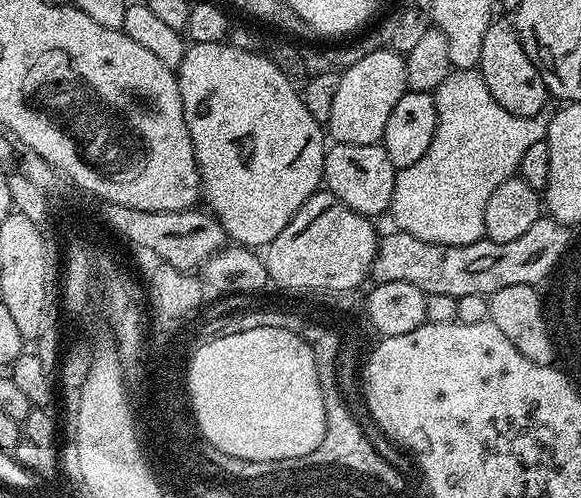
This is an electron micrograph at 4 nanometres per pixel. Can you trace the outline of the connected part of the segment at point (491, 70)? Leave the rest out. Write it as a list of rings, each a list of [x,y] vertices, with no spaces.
[[[491,20],[488,31],[484,31],[477,70],[482,74],[488,91],[492,91],[492,99],[496,99],[504,111],[512,111],[512,115],[521,117],[537,117],[543,112],[548,90],[536,63],[532,63],[532,59],[528,59],[528,51],[524,51],[524,43],[520,43],[518,28],[513,20]]]

